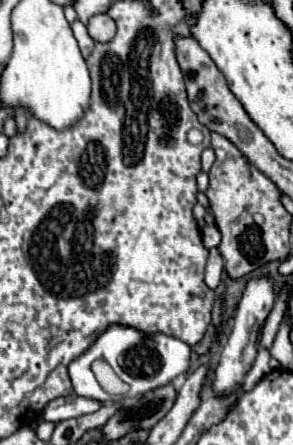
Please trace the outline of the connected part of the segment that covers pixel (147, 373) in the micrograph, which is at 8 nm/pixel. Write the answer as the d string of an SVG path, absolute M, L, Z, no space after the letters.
M111 325L81 357L77 357L71 365L69 365L69 375L73 381L73 389L77 395L81 397L89 397L95 401L111 401L113 397L101 391L101 385L97 383L93 371L91 371L91 363L95 359L105 357L111 367L115 369L115 373L131 385L131 397L153 391L161 385L171 383L177 375L185 373L189 369L189 355L191 355L191 347L187 343L183 343L181 339L175 339L171 335L163 335L163 333L153 333L153 335L143 335L131 327L121 327L121 325Z

